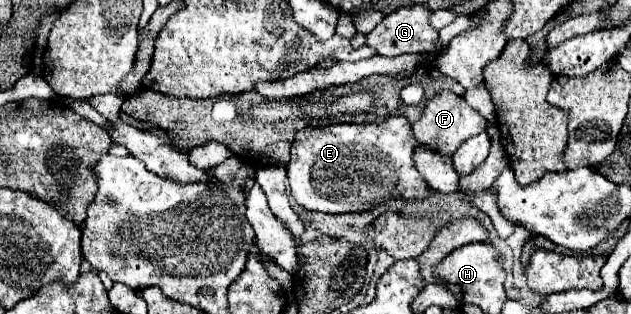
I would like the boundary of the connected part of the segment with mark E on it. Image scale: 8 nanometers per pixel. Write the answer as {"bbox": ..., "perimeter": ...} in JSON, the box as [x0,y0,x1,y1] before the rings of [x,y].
{"bbox":[287,117,431,213],"perimeter":[[[387,117],[381,123],[339,123],[319,129],[303,129],[297,133],[287,169],[291,195],[305,209],[319,213],[361,213],[381,205],[381,201],[387,203],[399,197],[407,201],[425,199],[429,197],[431,187],[415,169],[413,153],[417,147],[421,147],[421,143],[415,139],[407,117]]]}

